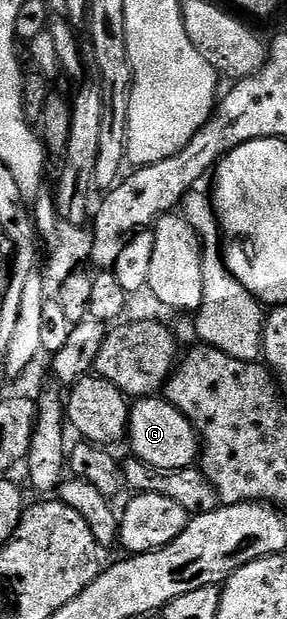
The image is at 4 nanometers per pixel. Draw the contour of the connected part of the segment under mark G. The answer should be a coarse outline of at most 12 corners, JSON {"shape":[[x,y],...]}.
{"shape":[[157,395],[133,401],[128,445],[160,470],[199,459],[198,432]]}

